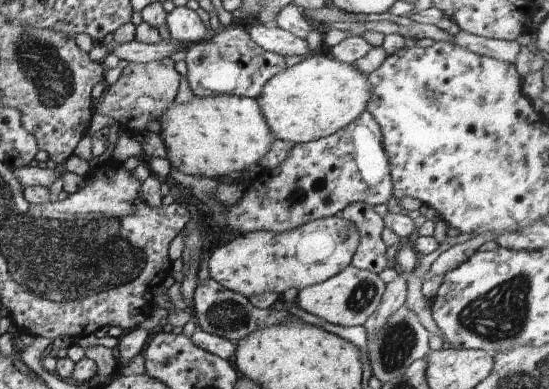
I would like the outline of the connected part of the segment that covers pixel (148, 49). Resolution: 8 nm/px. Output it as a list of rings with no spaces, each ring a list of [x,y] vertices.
[[[174,38],[162,39],[156,43],[143,43],[134,39],[132,42],[128,42],[128,44],[112,47],[111,52],[118,56],[120,60],[146,63],[168,58],[179,50],[186,50],[188,46],[188,44],[178,42]]]

